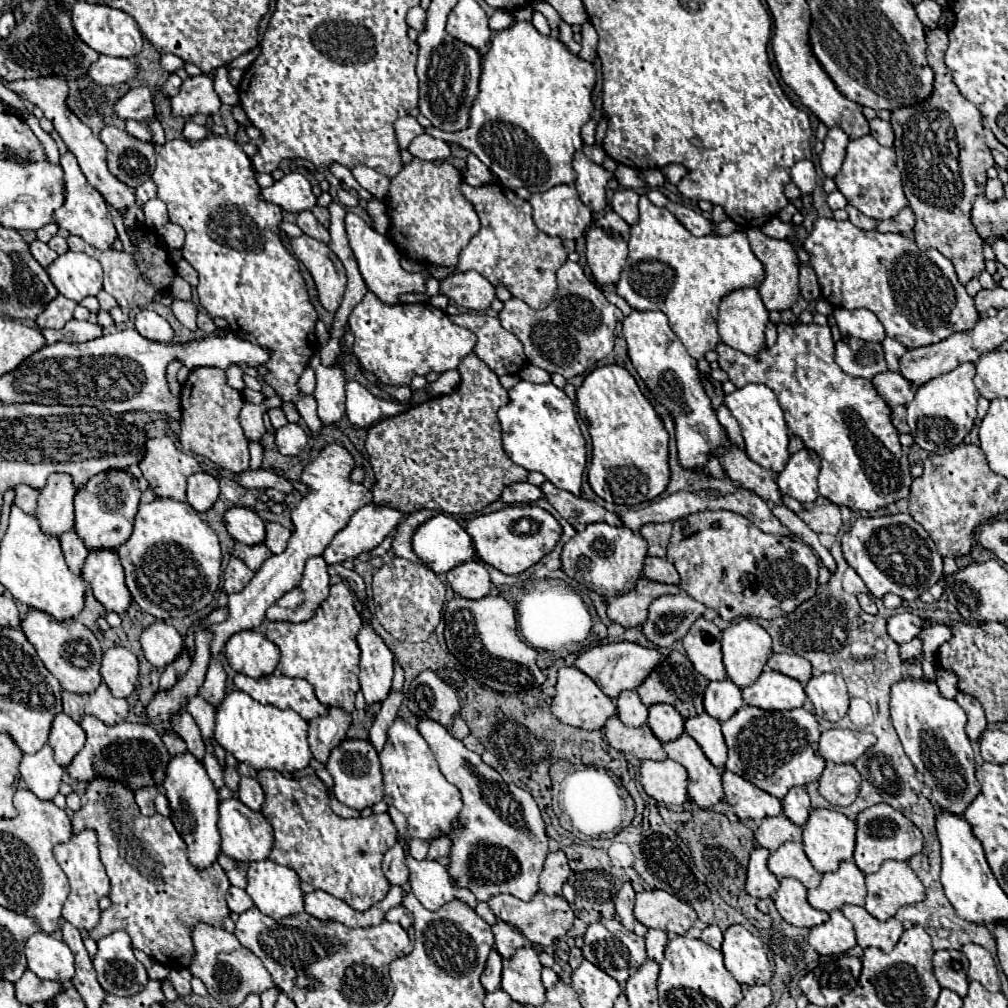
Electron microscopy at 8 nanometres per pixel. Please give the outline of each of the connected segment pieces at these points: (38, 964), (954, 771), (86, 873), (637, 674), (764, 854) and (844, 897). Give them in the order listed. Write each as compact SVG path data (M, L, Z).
M35 933L25 945L27 965L39 977L47 981L69 983L75 975L75 959L65 941L59 941L47 933Z
M905 679L891 687L891 721L905 755L923 775L925 785L931 787L929 801L933 807L941 813L963 815L967 805L971 805L971 801L979 795L973 749L965 735L967 715L963 709L953 699L941 697L935 683L929 683L927 679Z
M85 829L81 831L79 835L73 835L69 843L61 843L61 845L55 845L53 849L53 855L59 863L59 867L63 869L63 873L67 875L69 883L71 883L71 893L63 905L63 919L73 923L77 929L87 929L91 931L97 923L99 923L99 899L109 895L109 877L103 869L103 863L99 859L99 849L97 849L97 835L95 831L91 829Z
M609 643L609 645L599 645L581 653L575 661L575 667L583 671L587 677L591 677L599 685L599 689L605 691L607 697L617 699L621 691L639 687L643 679L653 671L653 667L661 661L663 661L663 655L657 649L641 647L635 643Z
M755 847L751 851L751 859L747 865L747 881L745 889L751 893L751 897L765 899L773 897L773 893L779 889L779 879L767 869L767 859L769 851L763 847Z
M845 861L837 871L825 873L821 885L807 891L813 909L835 911L843 905L865 905L865 875L853 861Z

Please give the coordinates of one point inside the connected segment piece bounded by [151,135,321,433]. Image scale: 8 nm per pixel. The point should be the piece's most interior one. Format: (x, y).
(246, 275)

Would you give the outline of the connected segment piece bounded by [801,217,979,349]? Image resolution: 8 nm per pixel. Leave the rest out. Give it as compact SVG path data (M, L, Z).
M819 217L813 221L813 229L801 245L809 253L809 265L813 267L821 295L833 307L845 309L869 309L877 315L885 333L903 343L907 349L917 349L925 345L939 343L947 339L951 333L969 331L977 321L979 313L975 309L973 297L967 295L965 287L959 283L953 263L943 257L935 249L921 251L915 241L897 235L897 233L879 233L879 231L863 231L857 229L851 221L835 221L827 217Z

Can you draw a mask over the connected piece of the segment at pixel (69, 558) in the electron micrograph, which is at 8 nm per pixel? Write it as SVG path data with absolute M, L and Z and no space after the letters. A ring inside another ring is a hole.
M67 531L59 537L61 541L61 549L63 549L63 557L67 561L67 567L75 573L75 575L81 575L81 567L87 559L87 549L83 545L83 541L73 533L73 531Z

